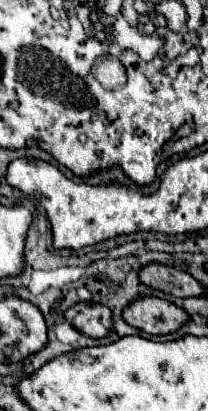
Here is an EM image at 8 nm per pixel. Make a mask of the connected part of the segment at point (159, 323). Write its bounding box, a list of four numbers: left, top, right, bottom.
[122,295,188,335]

